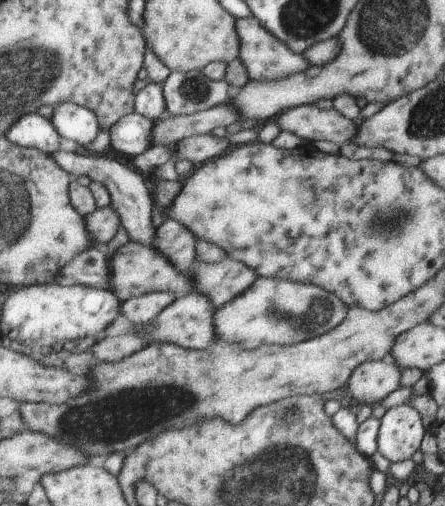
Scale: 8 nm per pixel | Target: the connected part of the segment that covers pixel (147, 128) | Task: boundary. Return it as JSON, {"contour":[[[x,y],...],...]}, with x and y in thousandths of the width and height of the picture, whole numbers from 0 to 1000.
{"contour":[[[306,221],[276,229],[247,253],[247,292],[283,308],[310,308],[342,291],[342,251],[351,239]]]}

